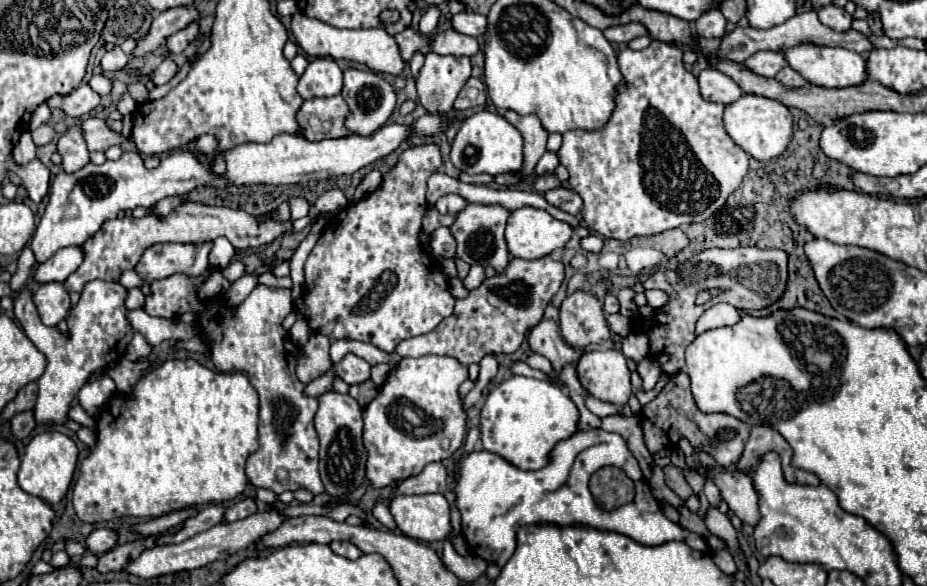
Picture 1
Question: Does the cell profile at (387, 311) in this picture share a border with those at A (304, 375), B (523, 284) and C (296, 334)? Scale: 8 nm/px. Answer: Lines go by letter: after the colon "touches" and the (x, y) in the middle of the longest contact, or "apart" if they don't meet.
A: touches (324, 335)
B: touches (429, 331)
C: touches (306, 323)

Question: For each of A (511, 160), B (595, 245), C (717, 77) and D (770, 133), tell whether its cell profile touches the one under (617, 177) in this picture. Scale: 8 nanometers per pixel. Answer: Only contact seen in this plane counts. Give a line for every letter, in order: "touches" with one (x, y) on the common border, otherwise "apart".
A: apart
B: touches (597, 234)
C: touches (702, 96)
D: touches (730, 135)

